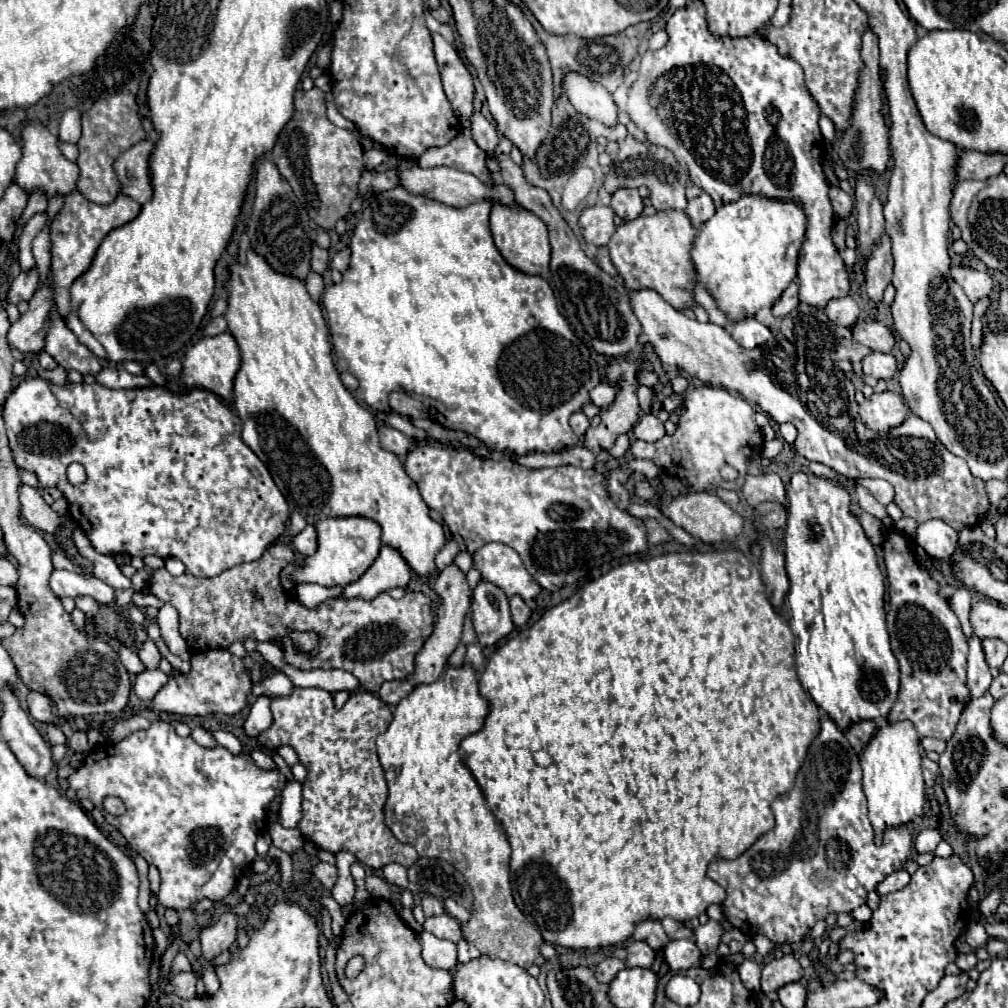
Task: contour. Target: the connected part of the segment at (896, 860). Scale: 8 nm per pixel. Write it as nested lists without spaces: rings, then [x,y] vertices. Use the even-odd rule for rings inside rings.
[[[822,716],[822,728],[818,732],[818,736],[814,738],[814,742],[810,744],[808,748],[808,756],[796,776],[796,784],[794,788],[784,794],[784,796],[778,796],[774,802],[772,802],[772,812],[774,812],[774,818],[776,818],[776,826],[766,832],[764,836],[760,836],[742,856],[734,858],[734,860],[714,860],[710,862],[708,866],[708,876],[718,882],[724,890],[726,890],[726,900],[722,902],[722,912],[724,912],[724,918],[726,922],[732,924],[732,928],[738,928],[740,932],[744,934],[750,934],[750,938],[754,938],[756,934],[764,934],[766,938],[770,938],[774,944],[792,944],[792,942],[802,942],[804,934],[818,922],[818,920],[824,920],[828,914],[840,914],[840,912],[846,912],[850,914],[852,910],[856,910],[858,906],[866,904],[866,896],[868,892],[872,890],[870,884],[880,884],[886,876],[890,876],[892,872],[896,872],[898,868],[904,866],[906,858],[908,858],[908,852],[910,852],[910,846],[912,846],[912,828],[910,826],[900,826],[900,830],[890,830],[886,836],[884,836],[884,846],[876,846],[874,844],[874,834],[872,834],[872,826],[870,826],[870,820],[868,820],[868,812],[866,812],[866,798],[864,798],[864,792],[862,792],[862,768],[860,768],[860,760],[858,760],[858,754],[854,752],[854,748],[848,744],[844,732],[828,718],[828,716]]]

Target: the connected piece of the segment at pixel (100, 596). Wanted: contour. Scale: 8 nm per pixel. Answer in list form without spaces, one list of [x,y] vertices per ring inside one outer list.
[[[54,570],[50,584],[59,598],[92,596],[98,604],[106,604],[106,606],[114,602],[114,588],[110,588],[108,584],[104,584],[100,578],[92,574],[84,576],[68,570]]]

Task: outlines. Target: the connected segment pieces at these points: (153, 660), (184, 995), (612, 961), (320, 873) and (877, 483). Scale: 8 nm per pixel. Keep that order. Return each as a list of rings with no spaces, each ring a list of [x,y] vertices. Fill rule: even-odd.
[[[147,639],[138,652],[138,655],[146,669],[156,669],[162,659],[162,656],[151,639]]]
[[[178,972],[172,976],[174,994],[182,1000],[190,1000],[196,996],[196,976],[192,972]]]
[[[608,956],[608,958],[604,958],[598,966],[596,966],[596,980],[598,982],[610,982],[614,976],[616,976],[616,972],[618,970],[622,970],[624,968],[624,960],[620,960],[620,958],[614,958],[614,956]]]
[[[319,862],[316,866],[312,866],[310,870],[326,888],[332,888],[332,884],[336,882],[336,866],[328,864],[328,862]]]
[[[868,478],[868,480],[862,480],[862,484],[870,490],[870,494],[872,494],[880,504],[888,506],[890,502],[894,502],[894,488],[892,488],[892,484],[888,484],[886,480],[872,480],[872,478]]]

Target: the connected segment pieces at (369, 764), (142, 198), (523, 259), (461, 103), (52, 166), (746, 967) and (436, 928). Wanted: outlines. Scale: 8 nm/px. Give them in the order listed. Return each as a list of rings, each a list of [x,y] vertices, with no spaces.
[[[294,688],[288,698],[272,698],[270,708],[274,714],[274,724],[258,736],[258,742],[262,748],[292,746],[300,758],[300,764],[306,766],[308,778],[302,786],[302,820],[298,828],[308,840],[328,852],[352,852],[360,864],[372,870],[380,870],[390,862],[410,868],[418,860],[416,850],[396,840],[384,822],[388,788],[376,754],[376,738],[386,732],[388,724],[392,722],[392,712],[386,702],[370,692],[355,691],[351,695],[340,710],[334,708],[333,695],[320,688]]]
[[[144,140],[126,150],[114,162],[118,178],[122,182],[122,192],[132,200],[136,200],[138,204],[146,204],[152,198],[152,180],[150,180],[152,150],[154,142]]]
[[[500,204],[492,206],[490,212],[490,230],[494,236],[494,244],[500,250],[502,258],[516,270],[530,274],[530,276],[542,276],[546,278],[550,272],[550,238],[546,224],[524,208],[506,208]]]
[[[432,32],[436,64],[442,76],[444,92],[462,120],[462,126],[468,126],[468,116],[472,114],[472,96],[474,96],[474,82],[470,72],[466,70],[464,62],[460,60],[454,46],[450,46],[440,34]]]
[[[26,126],[22,130],[22,160],[20,160],[20,172],[16,166],[16,184],[28,196],[34,192],[42,192],[50,200],[54,196],[68,196],[76,190],[80,170],[74,162],[66,160],[60,154],[56,142],[58,142],[58,138],[52,136],[46,126]]]
[[[744,960],[738,966],[738,974],[740,980],[744,982],[744,986],[748,986],[748,990],[752,992],[760,992],[760,964],[756,964],[754,960]]]
[[[444,912],[440,916],[426,918],[424,930],[434,934],[434,936],[438,936],[438,938],[446,938],[446,940],[452,940],[452,942],[460,942],[462,940],[460,922],[454,916],[450,916],[448,912]]]

